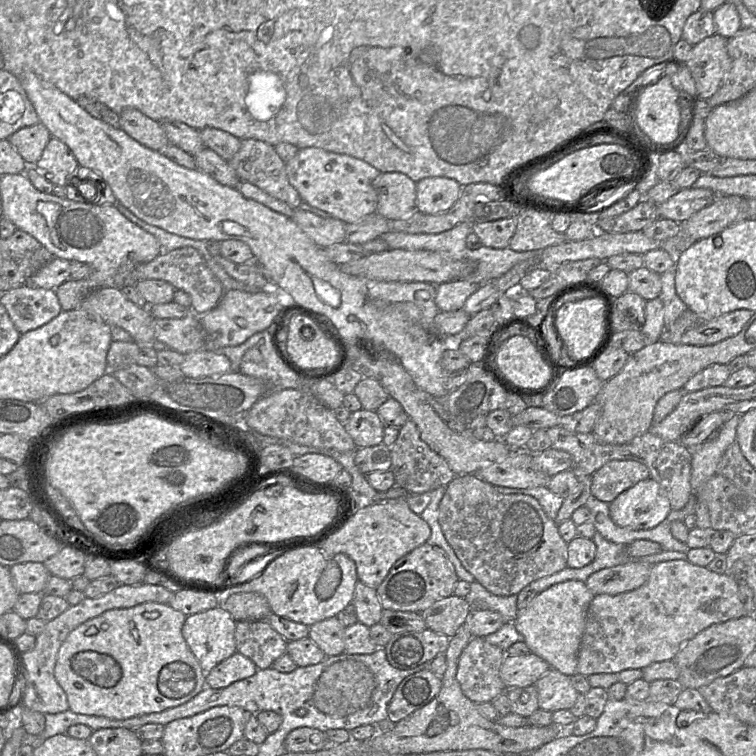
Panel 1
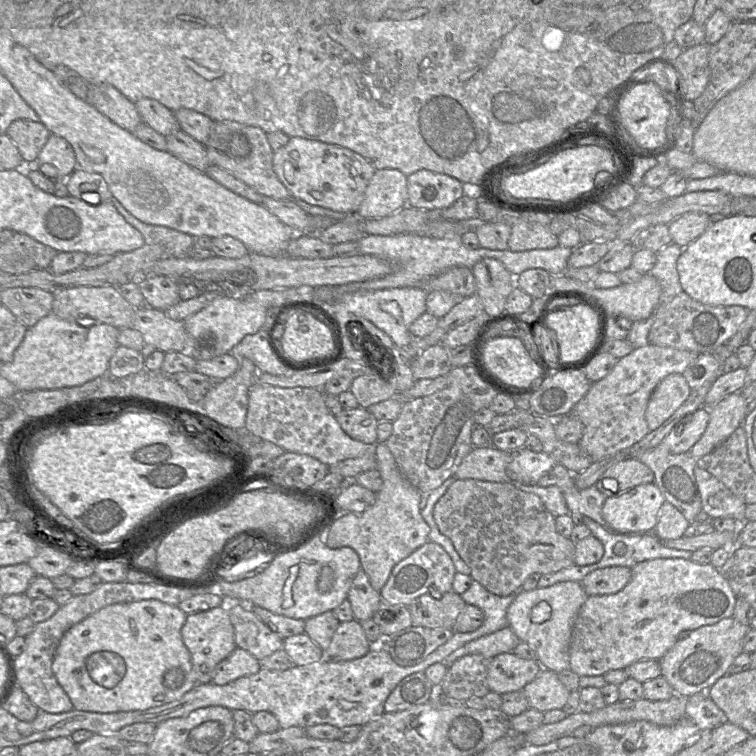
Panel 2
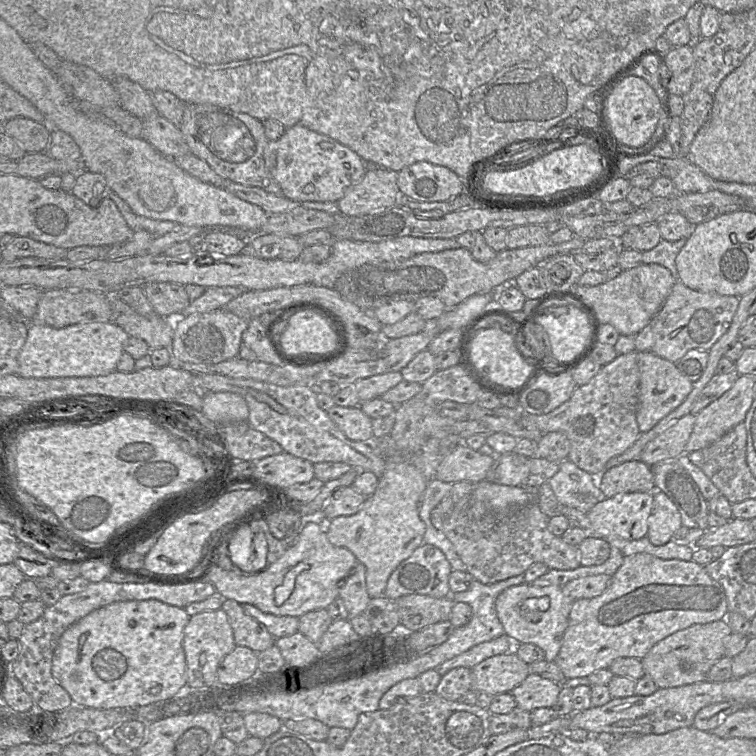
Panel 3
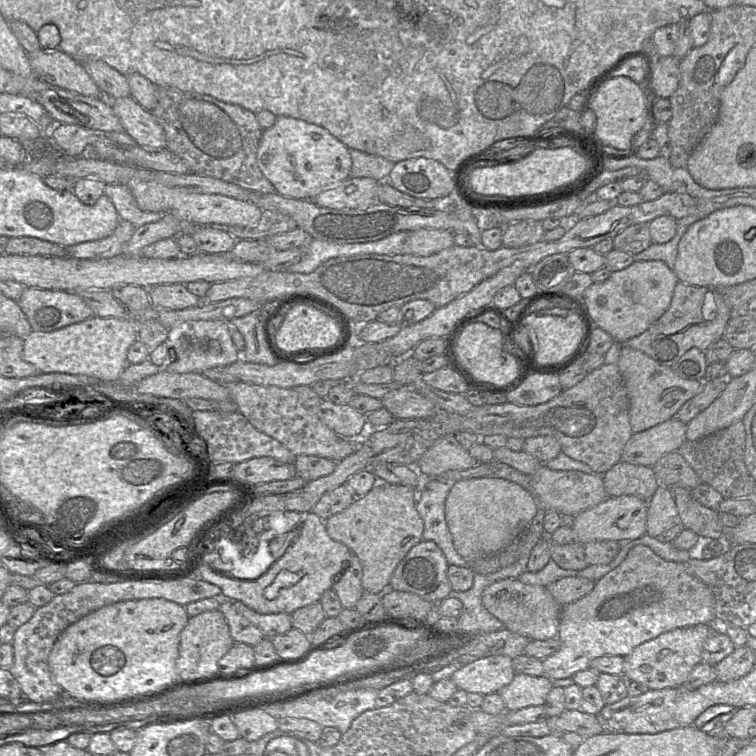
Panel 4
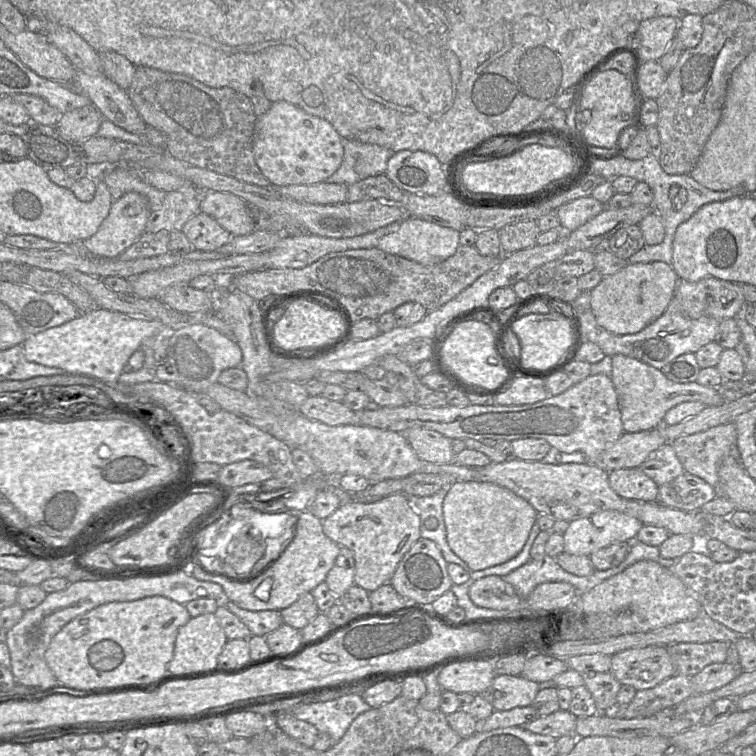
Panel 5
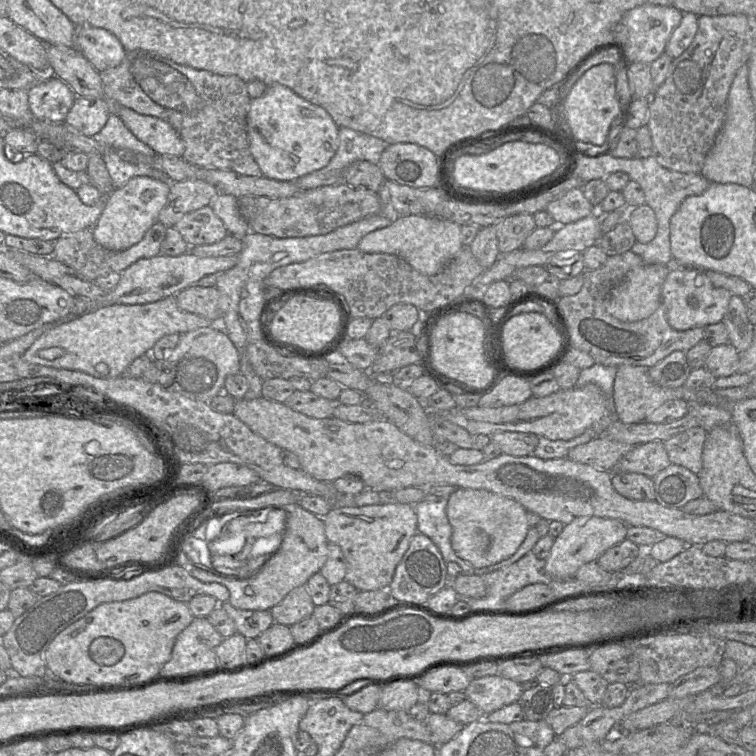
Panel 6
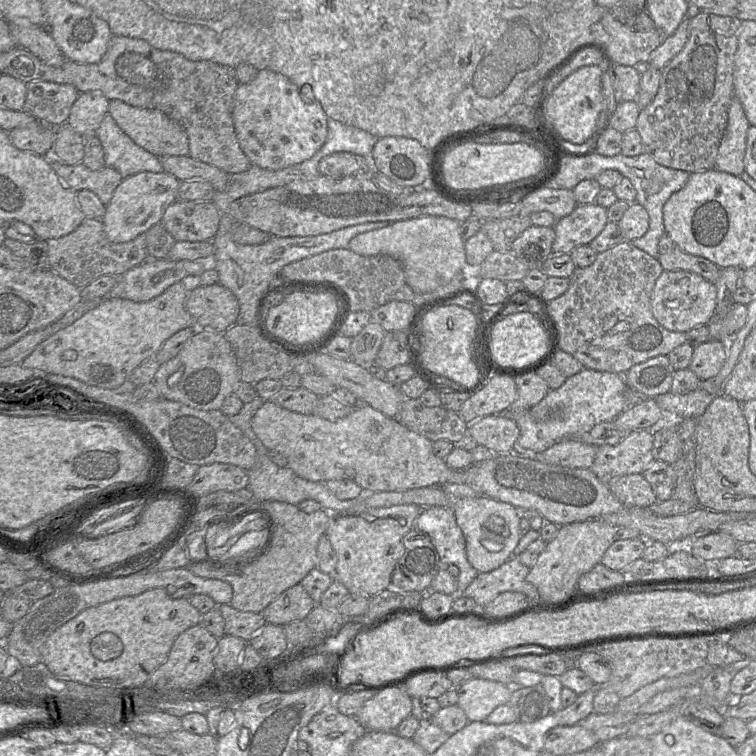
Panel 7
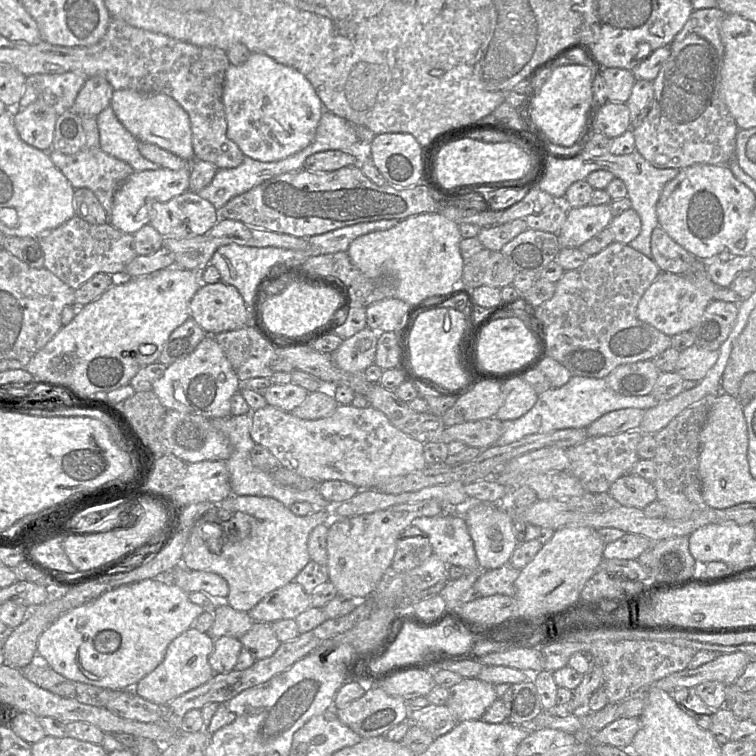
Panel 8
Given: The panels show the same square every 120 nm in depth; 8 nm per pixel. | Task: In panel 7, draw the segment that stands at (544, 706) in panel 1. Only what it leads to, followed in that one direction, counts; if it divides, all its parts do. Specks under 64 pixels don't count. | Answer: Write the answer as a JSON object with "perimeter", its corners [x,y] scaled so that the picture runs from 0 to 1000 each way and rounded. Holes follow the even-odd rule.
{"perimeter":[[[624,897],[608,909],[598,911],[604,911],[604,933],[614,940],[620,955],[643,954],[644,947],[659,934],[673,930],[677,918],[672,906],[638,897]]]}

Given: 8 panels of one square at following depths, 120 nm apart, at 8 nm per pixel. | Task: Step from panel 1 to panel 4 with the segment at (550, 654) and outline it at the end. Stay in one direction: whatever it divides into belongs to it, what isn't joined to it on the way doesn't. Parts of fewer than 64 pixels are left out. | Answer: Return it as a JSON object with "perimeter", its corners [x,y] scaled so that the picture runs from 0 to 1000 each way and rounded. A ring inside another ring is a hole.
{"perimeter":[[[665,766],[642,778],[638,798],[675,836],[700,847],[724,847],[738,841],[743,802],[722,776],[696,774],[685,766]]]}

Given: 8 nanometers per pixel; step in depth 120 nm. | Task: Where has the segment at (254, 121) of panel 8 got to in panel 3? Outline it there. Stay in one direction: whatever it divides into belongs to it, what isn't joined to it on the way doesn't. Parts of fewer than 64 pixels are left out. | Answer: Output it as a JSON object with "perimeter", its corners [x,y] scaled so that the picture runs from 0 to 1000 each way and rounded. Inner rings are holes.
{"perimeter":[[[398,165],[377,172],[376,177],[362,187],[354,187],[349,198],[352,221],[372,247],[373,258],[388,269],[403,266],[446,267],[456,251],[476,241],[485,228],[485,216],[462,194],[430,177],[418,175]]]}

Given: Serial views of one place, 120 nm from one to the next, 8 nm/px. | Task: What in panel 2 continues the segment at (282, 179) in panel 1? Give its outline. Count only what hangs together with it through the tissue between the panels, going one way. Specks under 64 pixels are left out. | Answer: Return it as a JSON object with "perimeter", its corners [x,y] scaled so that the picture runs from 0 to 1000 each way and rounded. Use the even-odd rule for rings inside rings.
{"perimeter":[[[288,160],[283,163],[272,190],[278,218],[287,218],[337,250],[348,259],[380,265],[386,263],[382,251],[369,238],[361,224],[361,202],[358,192],[345,169],[319,164],[311,160]]]}

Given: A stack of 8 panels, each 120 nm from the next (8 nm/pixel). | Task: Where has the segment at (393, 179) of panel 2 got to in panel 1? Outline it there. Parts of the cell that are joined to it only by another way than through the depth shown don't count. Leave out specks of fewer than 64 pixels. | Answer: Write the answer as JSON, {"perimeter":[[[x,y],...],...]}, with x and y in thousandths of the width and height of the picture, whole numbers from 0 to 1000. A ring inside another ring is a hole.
{"perimeter":[[[504,228],[495,238],[500,269],[497,280],[513,291],[537,288],[550,279],[550,241],[529,228]]]}

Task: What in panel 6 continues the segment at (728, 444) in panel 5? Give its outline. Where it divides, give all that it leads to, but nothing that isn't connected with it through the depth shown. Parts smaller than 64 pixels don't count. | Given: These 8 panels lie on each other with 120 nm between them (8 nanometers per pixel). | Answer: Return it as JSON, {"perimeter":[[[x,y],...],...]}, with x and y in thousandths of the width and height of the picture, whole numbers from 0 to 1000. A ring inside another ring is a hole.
{"perimeter":[[[918,565],[878,583],[888,612],[923,628],[929,620],[929,598],[935,573],[929,565]]]}

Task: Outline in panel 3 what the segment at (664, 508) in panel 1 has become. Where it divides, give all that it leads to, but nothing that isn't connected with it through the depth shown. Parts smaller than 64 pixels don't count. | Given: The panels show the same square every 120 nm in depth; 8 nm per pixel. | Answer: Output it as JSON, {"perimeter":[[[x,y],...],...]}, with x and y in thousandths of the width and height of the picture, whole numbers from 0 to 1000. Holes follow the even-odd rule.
{"perimeter":[[[828,651],[800,659],[776,679],[780,706],[844,714],[857,705],[864,651]]]}

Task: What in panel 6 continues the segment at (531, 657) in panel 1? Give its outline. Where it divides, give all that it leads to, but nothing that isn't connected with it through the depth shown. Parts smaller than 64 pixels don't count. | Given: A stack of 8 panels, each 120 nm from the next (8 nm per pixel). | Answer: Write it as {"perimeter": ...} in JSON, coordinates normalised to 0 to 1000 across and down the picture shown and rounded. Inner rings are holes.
{"perimeter":[[[586,882],[560,894],[549,905],[569,915],[593,919],[603,914],[614,915],[624,899],[618,884]]]}

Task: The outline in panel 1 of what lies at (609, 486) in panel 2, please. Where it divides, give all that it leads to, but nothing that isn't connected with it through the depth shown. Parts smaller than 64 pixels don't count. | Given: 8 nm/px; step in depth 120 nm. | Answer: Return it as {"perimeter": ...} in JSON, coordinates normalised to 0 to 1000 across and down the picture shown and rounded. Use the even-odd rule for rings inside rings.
{"perimeter":[[[808,608],[782,630],[782,653],[808,665],[824,649],[860,632],[858,619],[840,608]]]}

